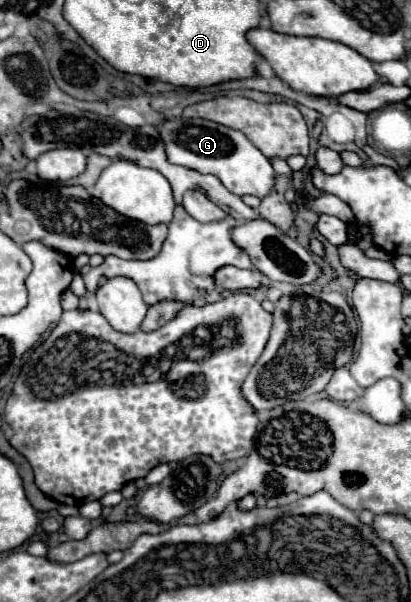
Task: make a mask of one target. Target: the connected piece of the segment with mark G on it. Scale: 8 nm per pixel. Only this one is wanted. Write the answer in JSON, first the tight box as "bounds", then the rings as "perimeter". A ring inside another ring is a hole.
{"bounds":[159,119,275,197],"perimeter":[[[165,119],[159,127],[161,141],[165,145],[165,153],[169,163],[181,165],[199,173],[215,175],[233,195],[255,195],[265,197],[275,183],[275,171],[265,155],[241,133],[235,129],[229,129],[221,123],[207,121],[207,119]],[[229,141],[231,141],[231,153],[229,153]]]}

